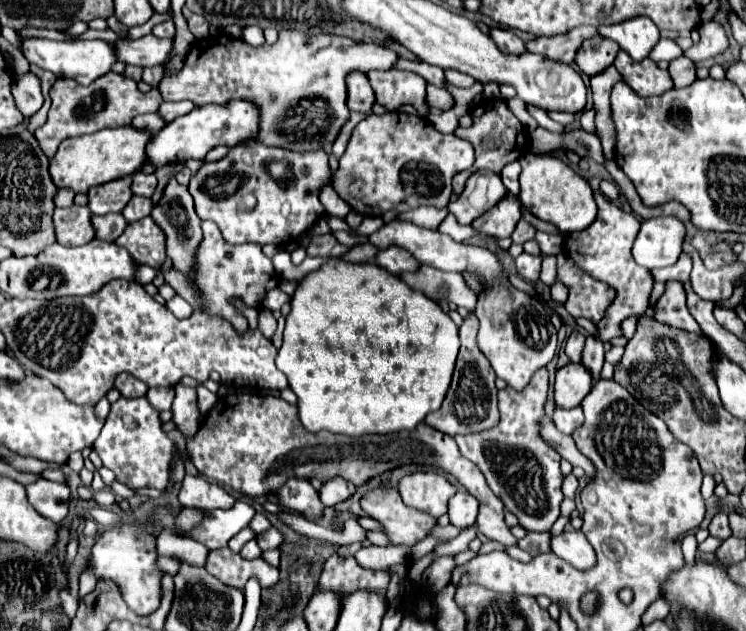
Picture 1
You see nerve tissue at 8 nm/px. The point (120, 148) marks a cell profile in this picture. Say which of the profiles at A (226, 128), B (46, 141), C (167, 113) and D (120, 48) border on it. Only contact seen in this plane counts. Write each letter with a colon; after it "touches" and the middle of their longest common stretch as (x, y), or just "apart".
A: touches (146, 147)
B: touches (87, 134)
C: apart
D: apart

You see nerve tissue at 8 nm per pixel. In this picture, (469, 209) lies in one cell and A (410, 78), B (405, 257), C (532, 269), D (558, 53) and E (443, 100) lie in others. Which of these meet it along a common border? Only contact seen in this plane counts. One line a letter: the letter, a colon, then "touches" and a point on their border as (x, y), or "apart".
A: apart
B: apart
C: apart
D: apart
E: apart

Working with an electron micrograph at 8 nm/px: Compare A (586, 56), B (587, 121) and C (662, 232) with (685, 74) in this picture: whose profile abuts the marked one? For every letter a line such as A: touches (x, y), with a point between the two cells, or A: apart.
A: apart
B: apart
C: apart

